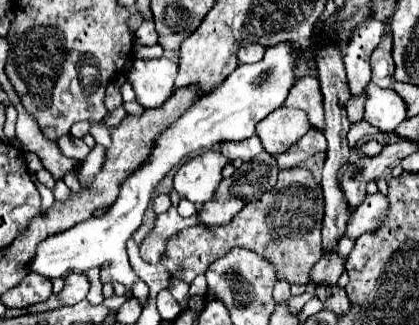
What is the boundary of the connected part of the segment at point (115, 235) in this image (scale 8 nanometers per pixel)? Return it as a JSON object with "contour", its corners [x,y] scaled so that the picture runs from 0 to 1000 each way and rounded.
{"contour":[[[663,132],[635,157],[621,194],[568,200],[525,268],[473,305],[473,317],[463,317],[463,329],[453,329],[444,354],[430,354],[415,378],[406,378],[396,403],[387,403],[387,415],[377,415],[353,502],[344,502],[334,526],[315,532],[291,563],[277,618],[253,649],[243,649],[243,662],[220,662],[215,674],[105,735],[86,766],[86,791],[67,815],[67,834],[86,834],[115,858],[134,858],[153,852],[172,828],[200,840],[220,822],[248,822],[258,815],[258,803],[267,803],[272,785],[301,778],[301,742],[339,692],[339,668],[368,600],[368,582],[401,538],[401,526],[449,489],[449,477],[496,465],[535,434],[597,428],[611,385],[640,348],[663,335],[687,298],[692,268],[706,255],[706,194],[711,145],[702,132]]]}

